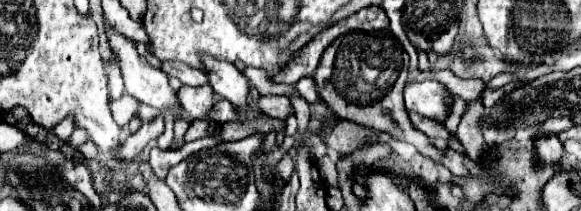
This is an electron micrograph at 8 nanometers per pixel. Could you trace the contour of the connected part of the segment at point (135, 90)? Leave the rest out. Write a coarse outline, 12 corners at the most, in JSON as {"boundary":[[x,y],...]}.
{"boundary":[[108,20],[104,32],[126,92],[158,110],[180,112],[168,76],[136,52]]}

